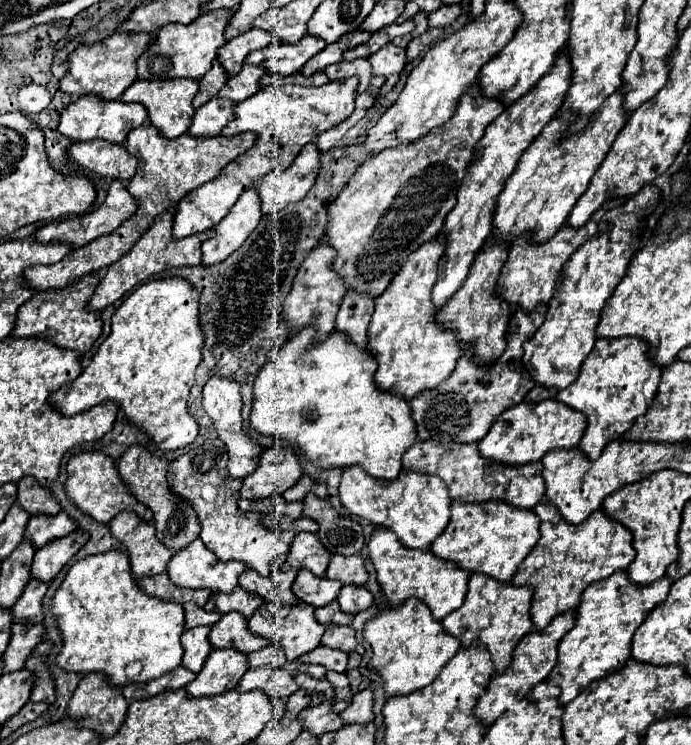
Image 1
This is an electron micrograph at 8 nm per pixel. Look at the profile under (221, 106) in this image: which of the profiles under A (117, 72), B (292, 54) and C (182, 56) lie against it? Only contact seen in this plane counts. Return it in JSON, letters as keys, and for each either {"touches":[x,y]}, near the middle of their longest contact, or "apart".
{"A":"apart","B":"apart","C":"apart"}

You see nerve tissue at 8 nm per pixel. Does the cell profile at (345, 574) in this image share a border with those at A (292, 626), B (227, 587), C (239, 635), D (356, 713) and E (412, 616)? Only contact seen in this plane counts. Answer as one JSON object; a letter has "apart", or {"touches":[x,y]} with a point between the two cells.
{"A":"apart","B":"apart","C":"apart","D":"apart","E":"apart"}

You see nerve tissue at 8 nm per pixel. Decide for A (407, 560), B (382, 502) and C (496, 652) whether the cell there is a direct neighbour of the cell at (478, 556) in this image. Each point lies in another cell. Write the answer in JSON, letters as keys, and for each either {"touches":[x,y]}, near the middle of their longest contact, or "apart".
{"A":{"touches":[449,563]},"B":{"touches":[445,527]},"C":{"touches":[490,577]}}

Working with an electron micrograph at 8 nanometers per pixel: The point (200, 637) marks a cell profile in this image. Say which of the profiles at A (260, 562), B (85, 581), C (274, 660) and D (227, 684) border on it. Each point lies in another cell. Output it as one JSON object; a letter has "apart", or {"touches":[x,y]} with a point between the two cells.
{"A":"apart","B":{"touches":[182,647]},"C":"apart","D":{"touches":[204,662]}}

